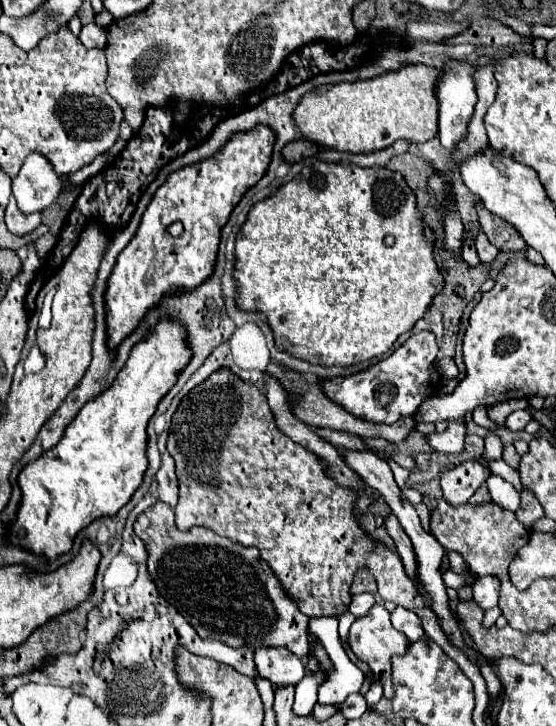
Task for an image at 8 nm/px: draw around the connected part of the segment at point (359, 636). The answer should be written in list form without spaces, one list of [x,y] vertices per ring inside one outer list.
[[[374,604],[366,616],[356,618],[352,628],[350,628],[350,636],[348,638],[350,638],[350,646],[352,646],[354,654],[372,668],[376,680],[382,684],[384,696],[392,698],[394,690],[392,690],[392,678],[390,678],[390,658],[396,656],[396,654],[404,654],[404,650],[408,648],[408,640],[404,638],[402,632],[396,632],[392,628],[390,614],[384,610],[384,606]]]

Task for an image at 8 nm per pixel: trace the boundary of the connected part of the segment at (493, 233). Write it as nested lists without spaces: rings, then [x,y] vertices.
[[[476,204],[476,214],[478,214],[478,222],[480,222],[482,230],[486,232],[488,240],[490,240],[498,250],[502,250],[502,252],[506,252],[506,250],[518,252],[518,250],[526,250],[526,248],[528,248],[528,246],[524,244],[522,236],[518,234],[518,230],[516,230],[512,224],[496,218],[496,216],[490,214],[482,204]]]

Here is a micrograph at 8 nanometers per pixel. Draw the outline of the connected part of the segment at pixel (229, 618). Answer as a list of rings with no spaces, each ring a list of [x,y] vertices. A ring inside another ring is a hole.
[[[164,502],[144,510],[134,532],[146,546],[148,572],[158,592],[176,606],[200,638],[214,638],[230,646],[280,646],[300,658],[308,654],[308,618],[284,594],[256,548],[246,548],[200,526],[176,530],[174,510]]]

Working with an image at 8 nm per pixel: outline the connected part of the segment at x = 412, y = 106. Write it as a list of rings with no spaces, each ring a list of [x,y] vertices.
[[[402,64],[398,70],[370,80],[326,84],[306,92],[294,108],[294,122],[302,138],[342,152],[382,150],[396,140],[428,142],[438,134],[438,102],[434,96],[440,70],[416,64]]]

